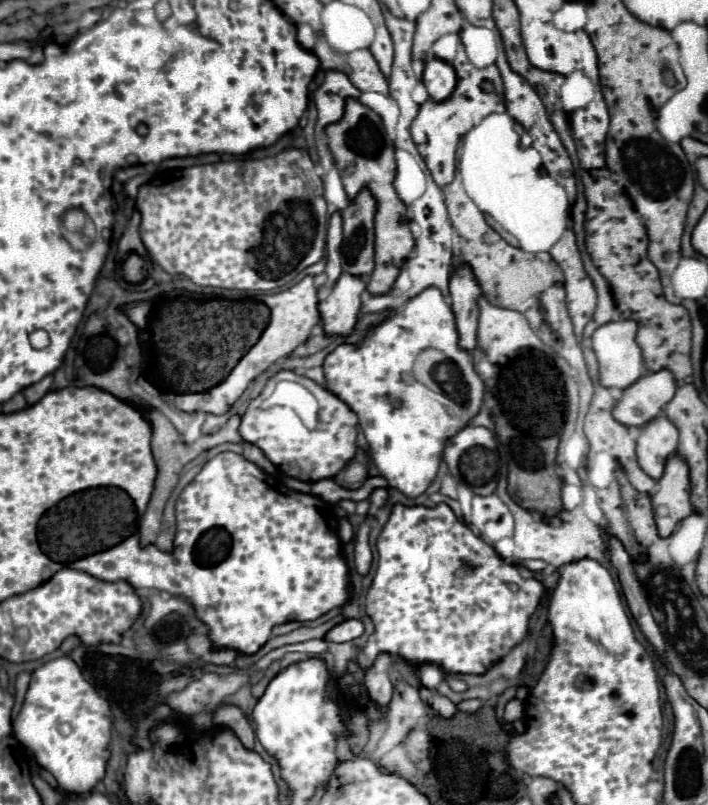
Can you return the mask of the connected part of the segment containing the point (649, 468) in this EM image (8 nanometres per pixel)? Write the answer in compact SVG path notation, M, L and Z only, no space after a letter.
M657 416L639 428L635 448L637 462L655 480L661 478L665 456L669 456L669 452L677 452L677 438L677 428L673 428L673 422L667 416Z

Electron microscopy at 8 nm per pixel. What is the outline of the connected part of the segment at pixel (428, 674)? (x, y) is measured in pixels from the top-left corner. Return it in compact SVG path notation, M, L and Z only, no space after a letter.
M423 664L419 666L420 683L427 688L427 690L435 690L437 684L445 678L445 674L435 666L435 664Z

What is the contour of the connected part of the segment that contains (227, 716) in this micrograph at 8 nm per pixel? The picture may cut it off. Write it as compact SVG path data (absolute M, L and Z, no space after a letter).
M221 704L215 708L213 712L213 724L217 728L227 728L231 730L239 740L241 744L251 750L253 744L255 744L255 732L247 720L247 716L243 714L241 708L237 706L227 706L227 704Z

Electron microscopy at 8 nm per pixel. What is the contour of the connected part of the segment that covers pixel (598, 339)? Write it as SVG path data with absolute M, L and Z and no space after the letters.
M635 320L607 322L593 332L593 336L591 336L593 352L595 352L597 362L599 362L599 380L603 386L607 386L607 388L615 386L615 388L625 390L625 388L629 388L629 384L633 384L633 380L637 380L637 376L645 374L641 348L635 342L635 334L637 334Z

